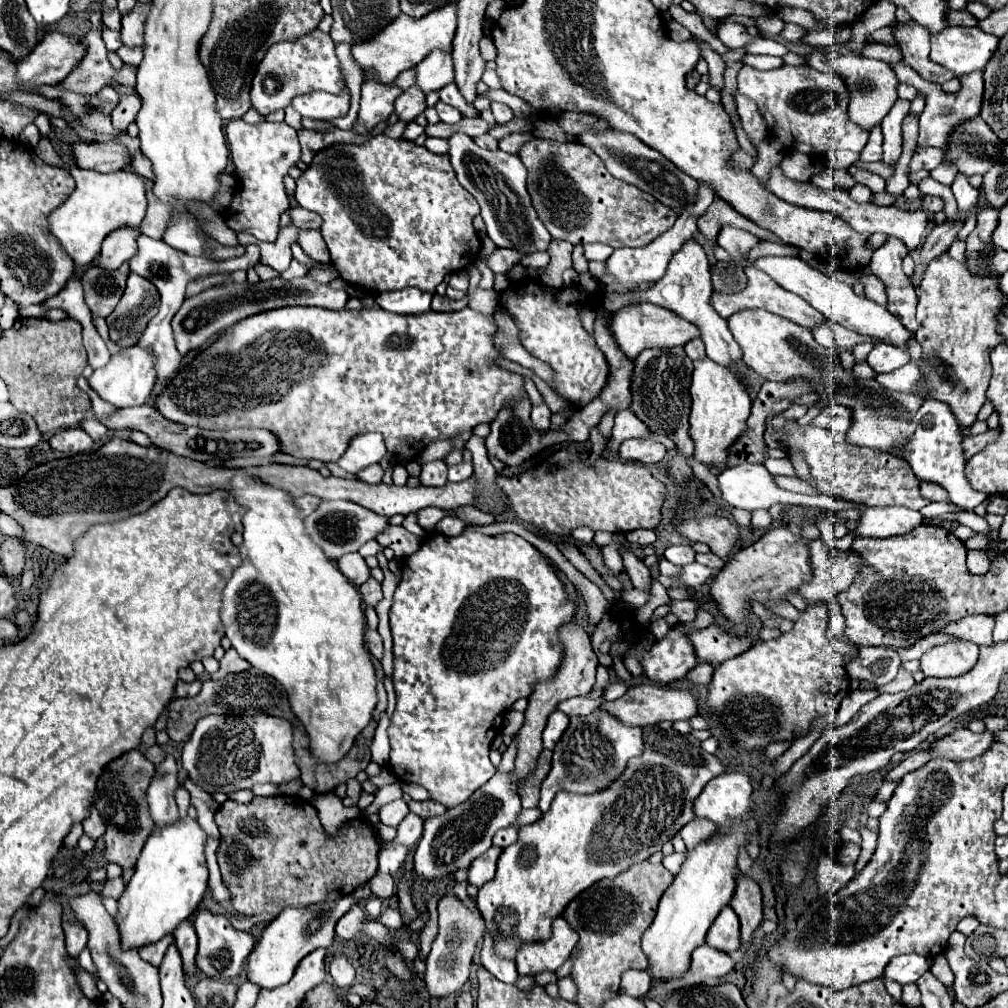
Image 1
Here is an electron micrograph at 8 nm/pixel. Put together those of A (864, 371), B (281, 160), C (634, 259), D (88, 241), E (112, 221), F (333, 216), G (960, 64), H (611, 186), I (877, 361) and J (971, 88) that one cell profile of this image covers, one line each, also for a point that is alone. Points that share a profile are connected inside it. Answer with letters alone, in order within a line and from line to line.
A
B
C
D E
F
G
H
I
J

